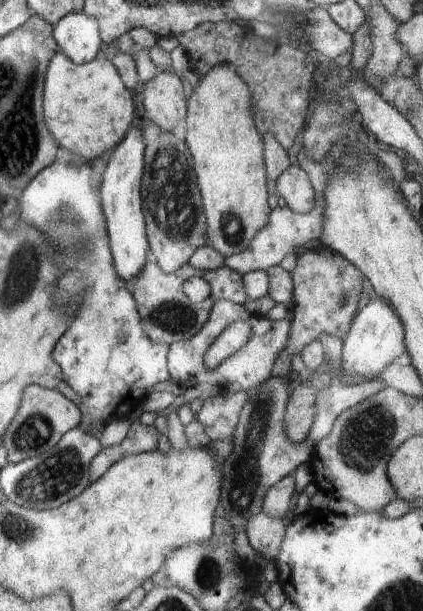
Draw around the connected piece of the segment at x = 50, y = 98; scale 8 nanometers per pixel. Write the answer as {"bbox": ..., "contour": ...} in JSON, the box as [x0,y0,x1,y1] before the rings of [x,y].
{"bbox":[43,51,135,162],"contour":[[[58,51],[49,61],[44,87],[43,111],[51,135],[59,147],[65,147],[73,155],[77,155],[77,145],[81,153],[85,149],[87,155],[79,157],[88,162],[111,149],[125,135],[127,127],[129,130],[132,128],[130,124],[135,113],[133,97],[112,62],[105,58],[96,56],[91,63],[75,65]]]}

